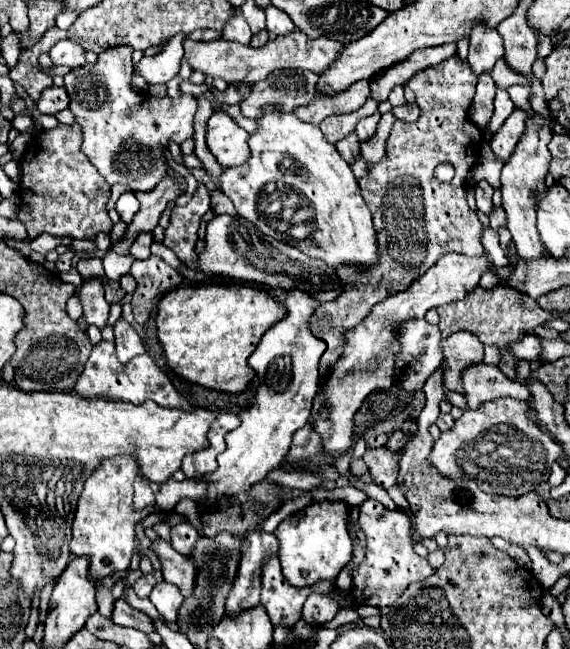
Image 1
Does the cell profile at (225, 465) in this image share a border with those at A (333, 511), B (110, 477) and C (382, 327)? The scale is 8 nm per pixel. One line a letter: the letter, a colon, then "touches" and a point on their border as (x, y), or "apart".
A: apart
B: apart
C: touches (313, 397)

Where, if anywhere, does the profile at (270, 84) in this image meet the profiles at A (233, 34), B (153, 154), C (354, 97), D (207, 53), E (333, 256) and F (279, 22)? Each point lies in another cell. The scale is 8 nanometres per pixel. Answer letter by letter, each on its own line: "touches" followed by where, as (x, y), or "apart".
A: apart
B: apart
C: touches (307, 103)
D: touches (286, 68)
E: touches (274, 105)
F: apart

